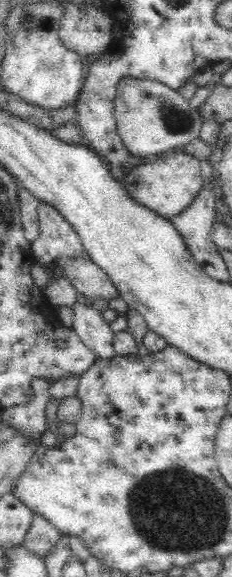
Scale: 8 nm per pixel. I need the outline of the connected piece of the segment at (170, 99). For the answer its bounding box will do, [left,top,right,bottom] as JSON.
[114,77,203,159]

